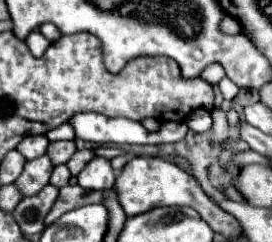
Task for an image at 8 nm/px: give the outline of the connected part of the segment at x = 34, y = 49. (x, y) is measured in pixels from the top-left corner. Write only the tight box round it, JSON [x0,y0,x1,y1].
[26,30,51,57]

